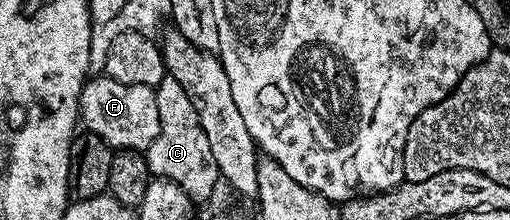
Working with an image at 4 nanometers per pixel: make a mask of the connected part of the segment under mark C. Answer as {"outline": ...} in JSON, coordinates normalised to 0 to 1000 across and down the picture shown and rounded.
{"outline":[[[327,345],[304,405],[312,473],[312,618],[304,618],[304,636],[292,659],[290,682],[282,686],[294,795],[325,809],[331,827],[347,827],[351,855],[359,855],[359,873],[367,873],[367,891],[380,923],[392,927],[400,900],[416,891],[418,859],[424,855],[425,827],[429,832],[422,709],[414,709],[414,655],[406,655],[406,600],[398,600],[398,582],[390,564],[390,527],[382,527],[382,491],[375,473],[375,455],[367,455],[367,418],[359,418],[351,364]]]}

